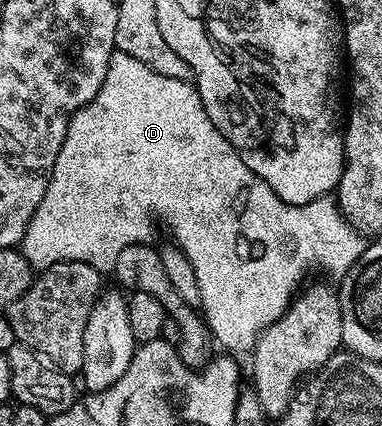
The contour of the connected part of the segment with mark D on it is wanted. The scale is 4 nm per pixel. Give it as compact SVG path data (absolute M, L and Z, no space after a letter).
M116 51L113 52L110 63L106 67L106 79L102 79L102 87L98 87L98 93L94 95L94 99L90 99L90 103L86 103L68 120L66 139L62 139L58 159L54 163L51 175L48 176L46 195L42 203L38 203L18 248L20 254L31 263L33 270L36 271L42 271L59 261L90 263L90 267L95 269L112 271L116 268L118 255L125 247L142 245L153 240L151 237L156 229L156 217L168 228L168 233L172 236L169 238L184 252L186 259L190 259L190 267L194 267L194 275L198 275L198 291L202 291L202 316L212 332L213 342L219 348L220 345L224 348L221 350L232 355L251 354L256 348L256 340L260 338L262 331L266 331L270 323L274 323L288 310L288 306L292 304L301 288L300 280L311 269L325 269L326 272L333 273L336 279L343 278L348 268L362 255L366 244L365 234L350 224L341 213L339 204L331 196L319 197L310 203L301 205L291 205L278 199L276 192L261 177L254 175L254 171L250 171L246 163L242 163L234 146L214 127L193 82L167 78L166 75L152 71L146 63L140 63L138 59Z

